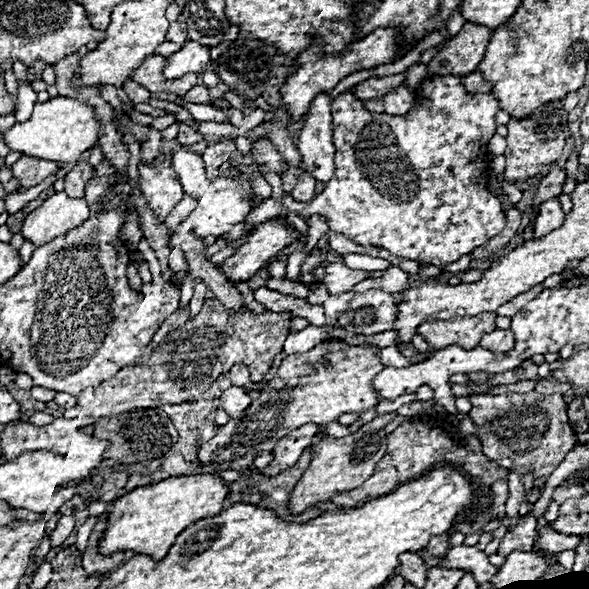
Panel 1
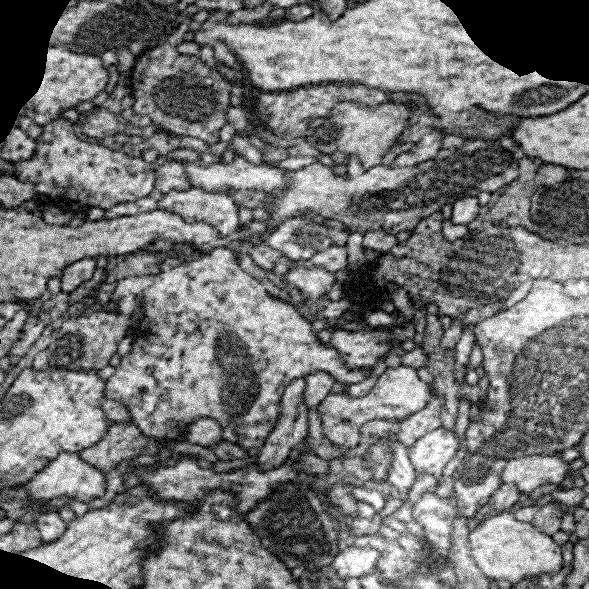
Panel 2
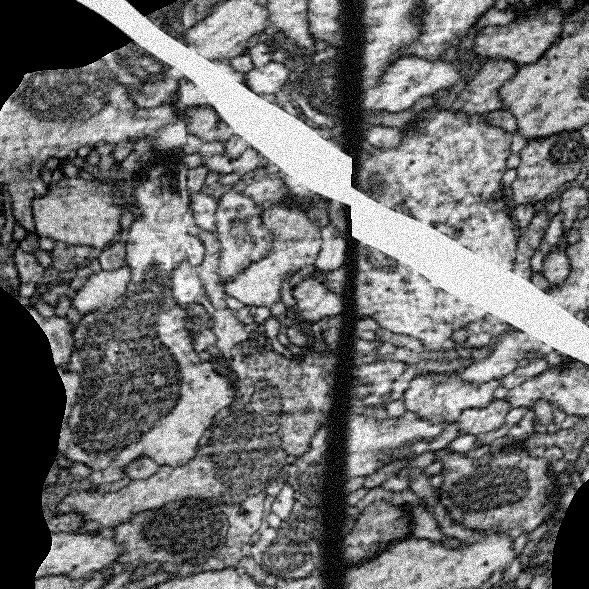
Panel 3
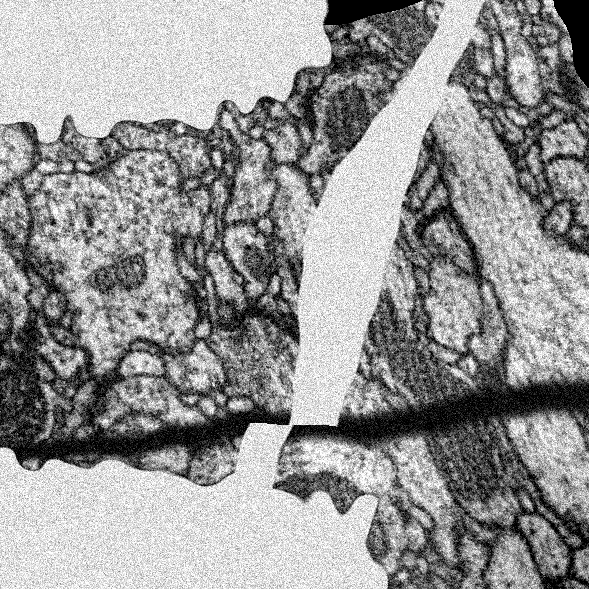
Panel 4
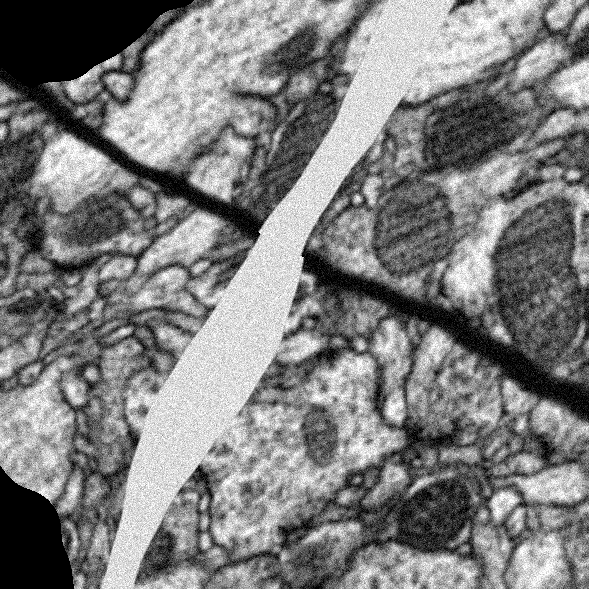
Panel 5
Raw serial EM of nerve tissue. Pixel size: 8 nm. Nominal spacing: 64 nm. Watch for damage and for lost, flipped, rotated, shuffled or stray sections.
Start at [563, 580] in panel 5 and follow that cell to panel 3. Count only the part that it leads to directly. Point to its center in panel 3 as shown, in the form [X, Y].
[219, 38]

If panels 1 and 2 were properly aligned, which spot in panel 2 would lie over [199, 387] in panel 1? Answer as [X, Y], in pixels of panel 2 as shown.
[492, 234]

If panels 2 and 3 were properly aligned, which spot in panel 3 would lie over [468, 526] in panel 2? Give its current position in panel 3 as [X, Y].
[135, 223]

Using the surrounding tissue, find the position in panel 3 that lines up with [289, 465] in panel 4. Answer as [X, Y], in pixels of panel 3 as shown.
[190, 365]

